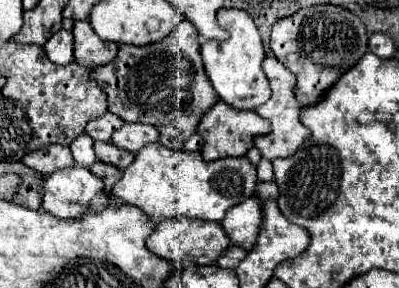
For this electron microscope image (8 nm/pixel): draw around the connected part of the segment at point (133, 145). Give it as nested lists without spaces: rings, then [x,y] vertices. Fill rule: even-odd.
[[[124,124],[124,128],[114,132],[110,142],[114,146],[122,148],[122,150],[136,154],[146,144],[152,144],[152,142],[158,142],[158,140],[160,140],[158,130],[148,126],[148,124]]]

